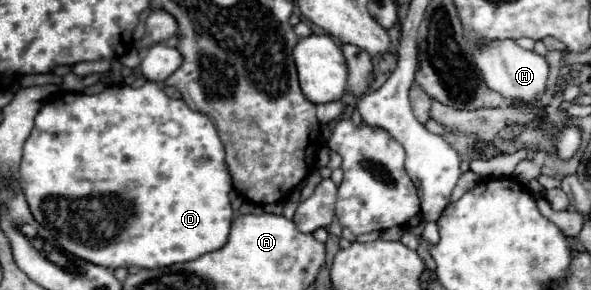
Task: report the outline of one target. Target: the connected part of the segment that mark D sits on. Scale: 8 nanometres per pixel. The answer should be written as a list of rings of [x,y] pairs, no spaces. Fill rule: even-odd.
[[[146,82],[142,88],[132,88],[128,84],[112,84],[106,86],[100,94],[88,96],[88,94],[62,94],[56,100],[42,106],[34,120],[34,128],[30,138],[24,144],[22,162],[18,168],[18,180],[20,188],[26,196],[26,202],[36,218],[38,224],[42,224],[56,242],[70,254],[104,266],[104,268],[158,268],[158,266],[172,266],[180,262],[194,260],[202,254],[208,254],[210,250],[220,250],[226,244],[226,238],[230,234],[230,222],[234,220],[232,204],[230,204],[230,190],[232,190],[232,174],[226,166],[226,150],[222,146],[222,140],[210,122],[206,114],[200,114],[196,110],[190,110],[184,100],[168,98],[162,88],[156,82]]]

